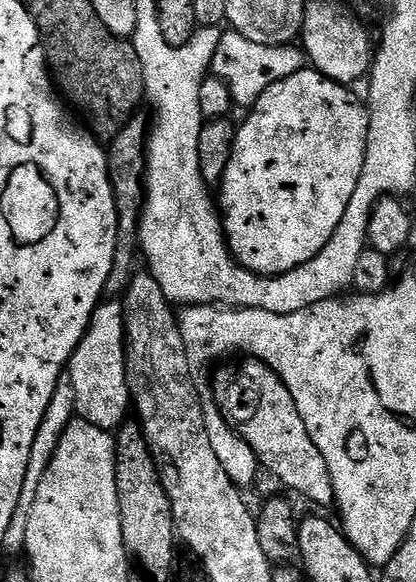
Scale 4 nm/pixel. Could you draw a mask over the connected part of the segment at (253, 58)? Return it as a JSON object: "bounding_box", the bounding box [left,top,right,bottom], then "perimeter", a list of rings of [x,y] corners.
{"bounding_box":[211,28,306,108],"perimeter":[[[229,28],[222,33],[219,48],[215,48],[211,74],[212,77],[223,80],[223,84],[227,84],[233,101],[238,107],[251,108],[259,100],[259,96],[263,92],[267,92],[267,88],[271,88],[271,84],[279,84],[279,80],[287,80],[287,76],[295,76],[295,72],[306,69],[306,66],[306,53],[300,45],[272,46],[271,44],[255,44],[255,40],[247,40],[247,36],[243,36],[238,30]]]}

